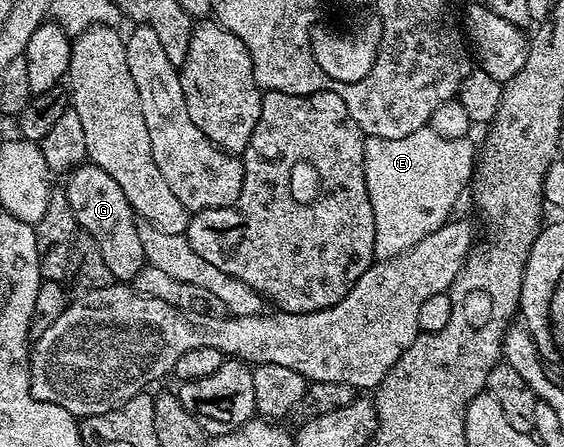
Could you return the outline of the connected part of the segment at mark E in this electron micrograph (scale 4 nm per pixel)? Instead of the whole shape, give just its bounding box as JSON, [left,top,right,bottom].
[364,128,478,261]

